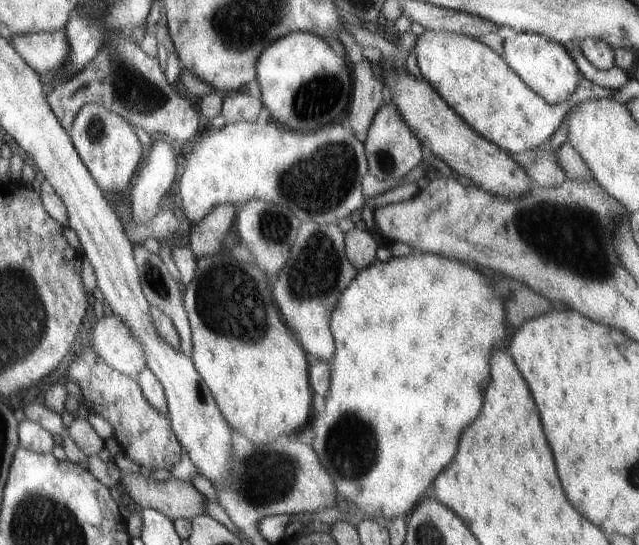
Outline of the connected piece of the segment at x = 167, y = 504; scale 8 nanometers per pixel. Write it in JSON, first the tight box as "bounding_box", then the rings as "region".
{"bounding_box":[122,451,209,521],"region":[[[188,451],[185,452],[183,461],[171,472],[174,477],[169,480],[158,480],[152,475],[147,478],[141,472],[125,473],[123,474],[122,482],[125,484],[129,495],[137,501],[137,504],[142,509],[156,509],[168,515],[172,520],[189,519],[189,521],[195,521],[197,517],[209,515],[209,511],[207,511],[207,498],[197,490],[193,482],[195,477],[199,477],[201,471],[195,465],[195,461],[191,459]]]}

